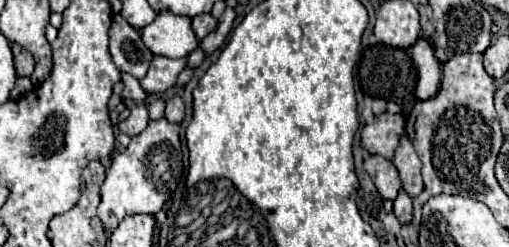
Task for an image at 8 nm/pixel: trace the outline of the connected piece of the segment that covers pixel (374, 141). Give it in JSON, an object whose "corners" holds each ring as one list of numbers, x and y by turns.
{"corners":[[384,112,384,114,376,116,372,124,364,126,362,144,370,154,380,154,384,158,392,158,402,132,404,132,402,114]]}

